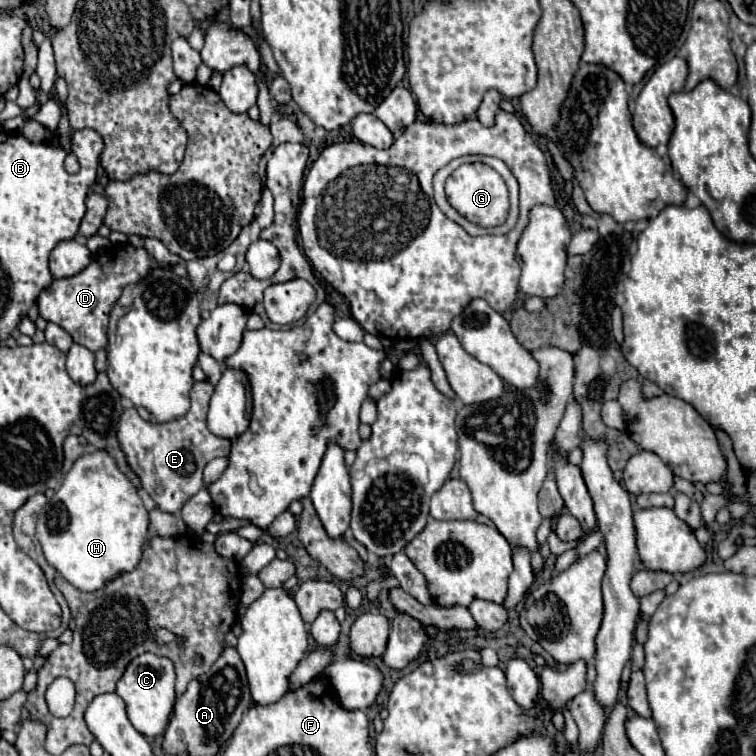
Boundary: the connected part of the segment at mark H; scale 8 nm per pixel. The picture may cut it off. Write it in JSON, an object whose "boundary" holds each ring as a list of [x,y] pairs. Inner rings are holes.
{"boundary":[[[106,450],[80,456],[60,490],[38,514],[36,536],[50,566],[80,592],[100,590],[120,574],[132,572],[148,534],[148,510],[136,486],[118,470]]]}

